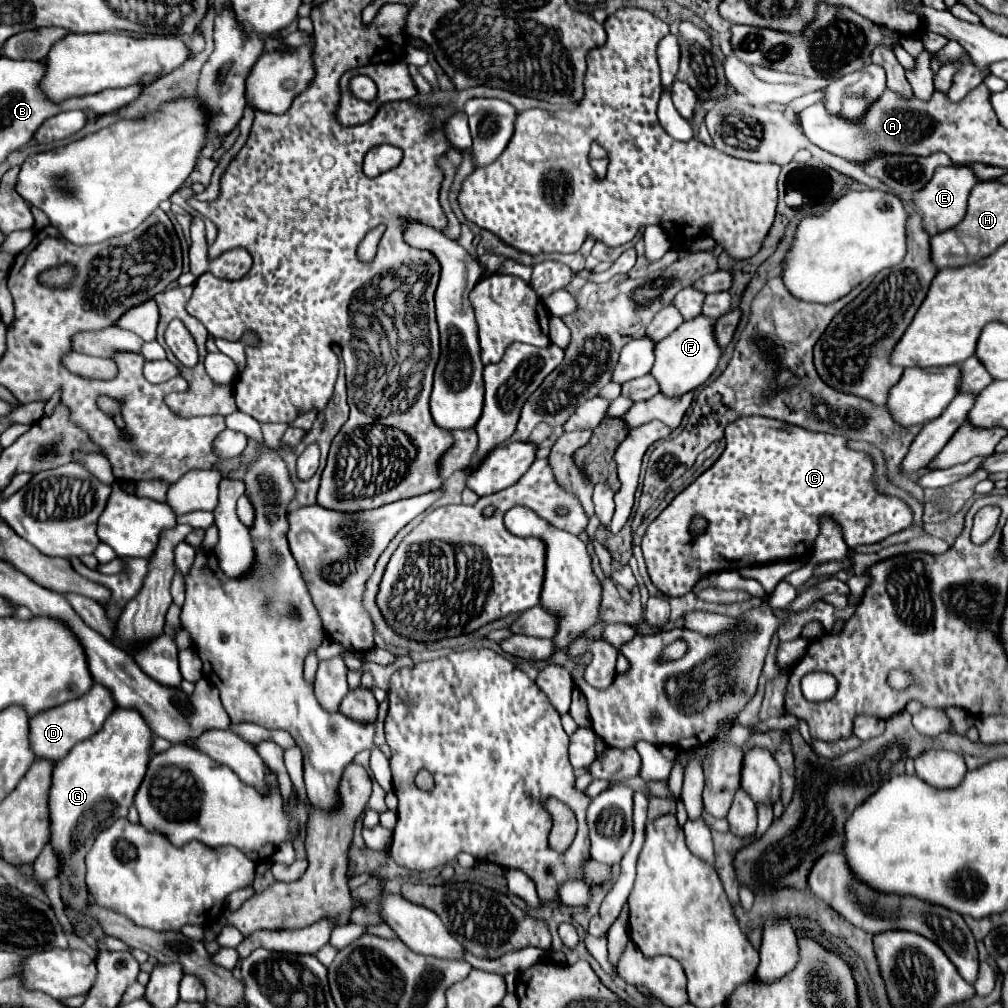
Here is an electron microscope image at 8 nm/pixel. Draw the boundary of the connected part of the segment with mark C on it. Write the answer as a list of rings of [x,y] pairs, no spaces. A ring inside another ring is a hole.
[[[743,416],[725,428],[725,440],[727,448],[721,458],[673,498],[673,502],[649,524],[641,540],[651,582],[667,596],[683,596],[701,576],[721,570],[737,570],[779,560],[803,560],[813,550],[823,516],[829,516],[837,526],[843,526],[843,540],[849,548],[879,542],[911,524],[909,506],[899,498],[883,496],[875,490],[871,482],[871,458],[863,452],[849,450],[843,436],[813,434],[771,418]],[[697,516],[707,520],[707,528],[703,534],[693,536],[689,528]]]

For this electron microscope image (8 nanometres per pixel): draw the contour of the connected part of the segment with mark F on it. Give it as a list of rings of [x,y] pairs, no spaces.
[[[697,316],[689,322],[683,322],[673,334],[655,344],[655,366],[651,368],[651,376],[657,380],[663,396],[675,398],[701,386],[713,374],[719,356],[721,348],[713,338],[713,320]]]

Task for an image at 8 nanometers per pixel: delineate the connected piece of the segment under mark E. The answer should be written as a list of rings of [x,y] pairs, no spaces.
[[[947,166],[947,168],[937,168],[933,178],[917,194],[913,194],[913,204],[921,212],[923,228],[925,228],[925,232],[929,232],[929,236],[945,232],[945,230],[953,228],[959,220],[963,220],[965,210],[967,210],[967,198],[975,184],[977,184],[977,178],[971,168]]]

